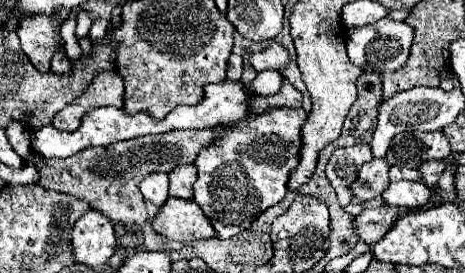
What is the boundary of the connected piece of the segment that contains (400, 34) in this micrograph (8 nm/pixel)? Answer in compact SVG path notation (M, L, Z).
M381 18L379 22L349 30L347 52L349 52L351 62L357 64L359 68L363 68L365 72L383 74L383 72L397 70L405 64L405 60L409 58L409 48L411 48L413 38L415 38L415 30L411 30L411 26L407 26L407 22Z

